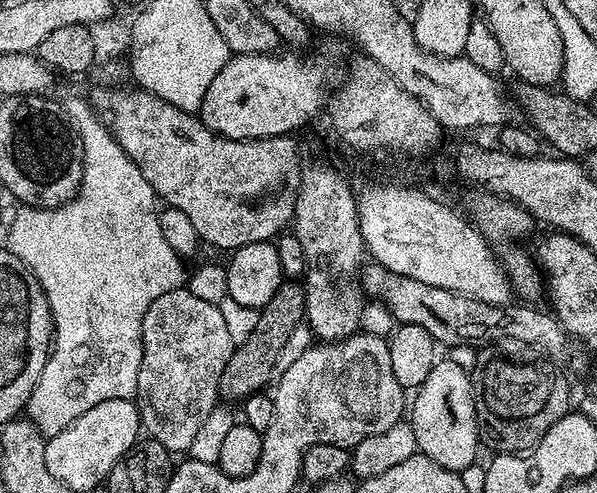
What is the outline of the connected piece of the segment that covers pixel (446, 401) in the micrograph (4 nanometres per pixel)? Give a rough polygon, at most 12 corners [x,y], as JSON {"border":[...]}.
{"border":[[436,359],[409,404],[422,455],[466,473],[481,449],[472,377]]}

